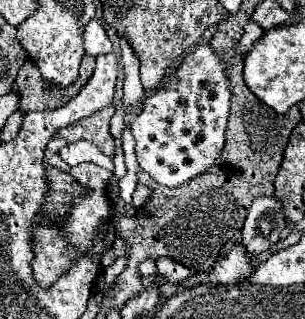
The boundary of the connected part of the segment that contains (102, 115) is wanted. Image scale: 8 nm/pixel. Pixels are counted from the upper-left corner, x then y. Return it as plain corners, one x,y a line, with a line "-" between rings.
105,107
99,113
95,113
95,115
87,117
87,119
83,119
83,121
79,121
77,125
61,129
49,141
49,145
45,147
45,158
49,161
49,164
68,173
71,169
68,164
56,162
57,151
63,149
65,145
71,145
71,143
81,141
81,139
87,139
87,141
95,143
105,155
113,157
113,153
115,153
115,141
111,137
111,129
109,129
109,121
111,121
113,113
115,113
113,107

